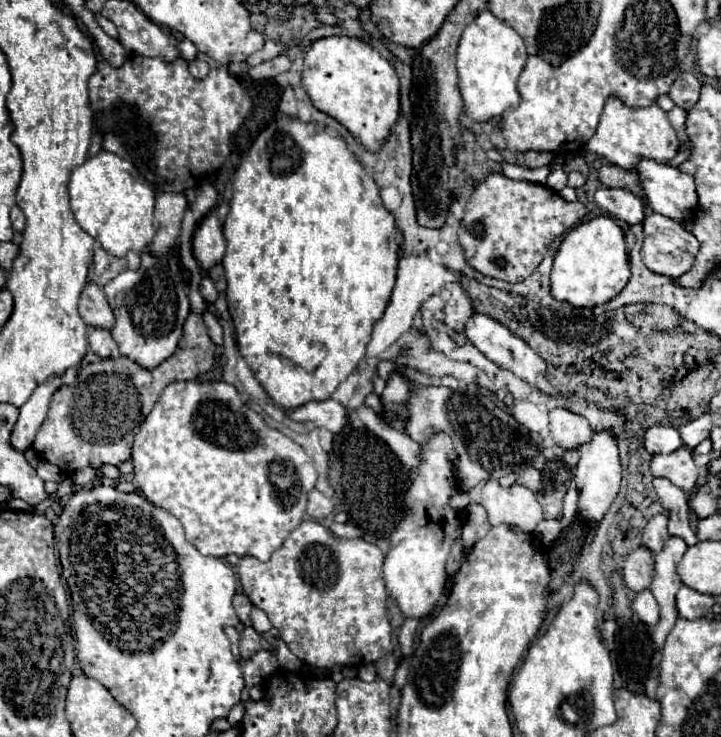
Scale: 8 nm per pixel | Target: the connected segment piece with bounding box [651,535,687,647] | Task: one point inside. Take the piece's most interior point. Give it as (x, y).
(666, 583)

